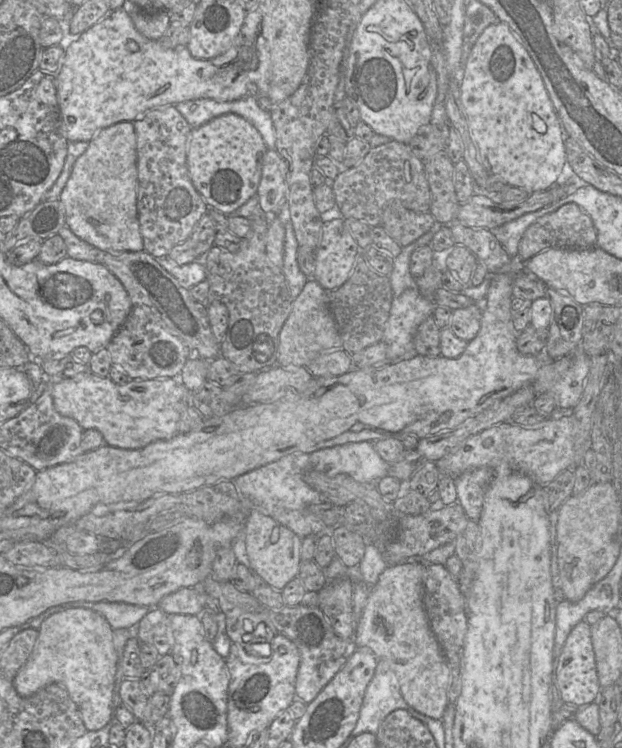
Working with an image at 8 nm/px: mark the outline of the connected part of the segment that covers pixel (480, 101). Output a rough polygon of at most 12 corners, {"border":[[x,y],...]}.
{"border":[[505,23],[460,91],[489,174],[529,194],[577,180],[543,79]]}

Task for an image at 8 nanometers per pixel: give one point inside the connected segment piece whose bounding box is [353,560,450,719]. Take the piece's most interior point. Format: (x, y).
(393, 626)

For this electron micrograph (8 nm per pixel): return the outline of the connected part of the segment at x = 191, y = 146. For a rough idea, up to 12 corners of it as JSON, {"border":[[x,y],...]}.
{"border":[[226,113],[191,130],[189,175],[231,215],[257,194],[267,151]]}

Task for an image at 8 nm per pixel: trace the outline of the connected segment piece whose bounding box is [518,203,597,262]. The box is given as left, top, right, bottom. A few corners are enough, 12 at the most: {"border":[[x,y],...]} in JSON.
{"border":[[568,203],[526,229],[518,258],[596,246],[590,216]]}

